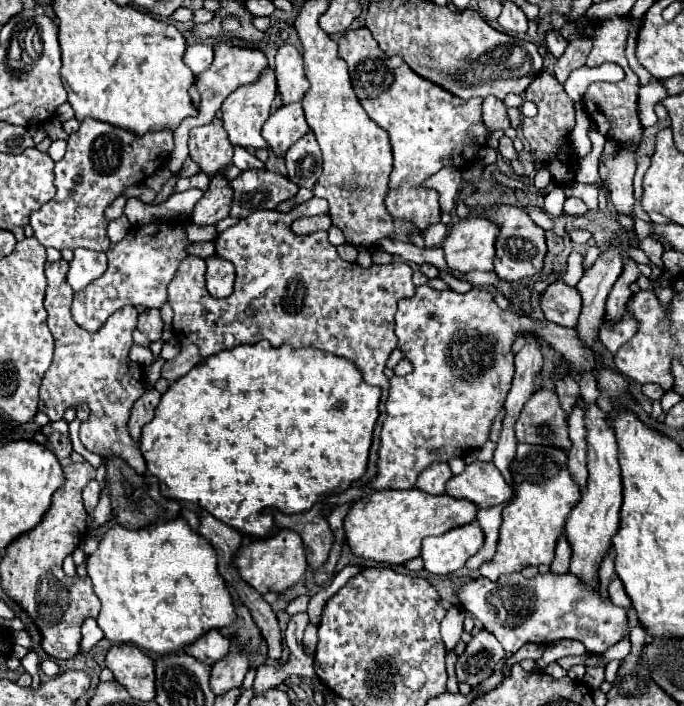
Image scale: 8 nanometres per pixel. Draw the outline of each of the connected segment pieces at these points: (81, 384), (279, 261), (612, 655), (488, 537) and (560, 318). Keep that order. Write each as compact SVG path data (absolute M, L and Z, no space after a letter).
M60 260L54 264L46 264L46 298L44 306L48 312L48 328L54 336L54 360L48 372L42 378L40 386L40 412L44 412L50 420L62 420L62 414L70 406L88 404L90 416L80 426L82 444L106 458L124 460L136 474L146 472L144 456L136 444L136 440L128 432L128 416L130 408L138 396L144 394L144 370L140 364L128 358L130 348L134 346L132 334L136 330L138 312L134 306L124 306L122 310L110 316L110 322L96 332L88 332L78 326L72 318L72 298L74 292L66 282L68 262Z
M310 198L294 206L290 212L280 210L264 210L254 212L248 218L236 222L228 230L224 230L216 238L216 254L224 256L228 262L236 266L236 284L234 292L228 298L212 298L206 290L206 262L198 256L186 256L178 272L174 274L168 286L168 302L174 310L174 334L180 342L180 354L174 360L168 360L162 376L170 382L178 380L186 372L190 372L204 358L228 350L224 344L224 334L234 336L234 346L238 344L254 344L258 340L268 340L272 346L290 344L292 348L312 346L336 356L342 356L356 364L362 378L370 386L378 386L382 390L390 388L390 380L384 374L386 360L390 352L396 348L398 340L394 334L394 314L396 302L414 294L412 268L400 260L394 260L386 266L372 264L370 268L362 268L358 264L344 262L336 248L328 242L328 232L314 232L308 236L298 236L292 232L292 222L300 216L320 216L328 214L328 202L320 198Z
M626 636L626 638L622 638L618 644L614 644L614 648L606 650L606 652L602 654L602 658L606 658L606 664L608 664L610 660L624 660L624 658L630 654L630 648L632 648L632 644L630 644L630 638Z
M506 504L500 506L488 506L488 508L480 508L478 510L478 524L484 530L484 546L478 550L478 554L474 558L468 558L466 568L470 570L478 570L488 558L492 558L496 554L496 546L498 546L498 530L502 524L502 510L506 508Z
M558 280L544 290L540 308L546 320L566 328L574 328L574 320L578 320L578 314L582 310L582 298L578 288L572 288L566 282Z

